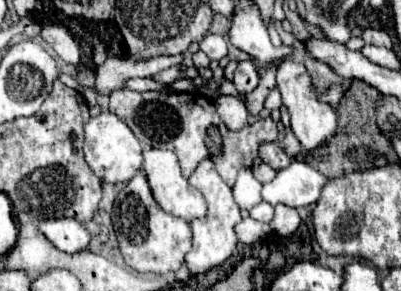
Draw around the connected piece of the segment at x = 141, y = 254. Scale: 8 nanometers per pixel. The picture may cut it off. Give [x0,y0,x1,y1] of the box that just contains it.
[112,172,192,274]

